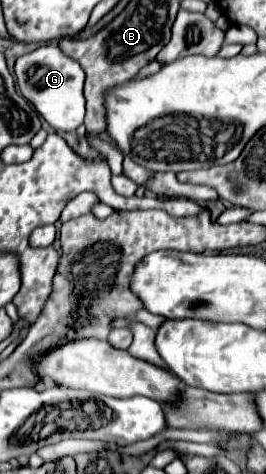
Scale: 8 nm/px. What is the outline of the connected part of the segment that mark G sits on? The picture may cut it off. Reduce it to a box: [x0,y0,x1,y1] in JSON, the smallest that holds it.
[16,43,84,131]

